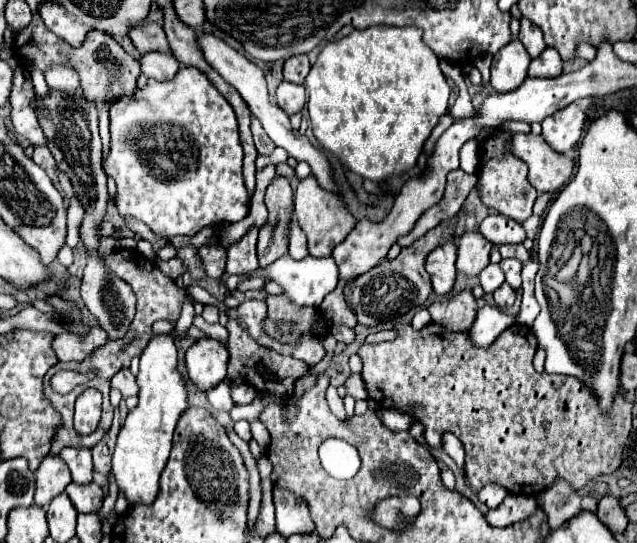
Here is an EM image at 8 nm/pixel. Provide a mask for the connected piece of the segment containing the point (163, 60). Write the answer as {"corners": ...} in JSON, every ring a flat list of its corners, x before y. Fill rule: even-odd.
{"corners":[[146,53,142,55,140,65,142,73,156,81,170,81,180,69,180,63,168,53]]}

